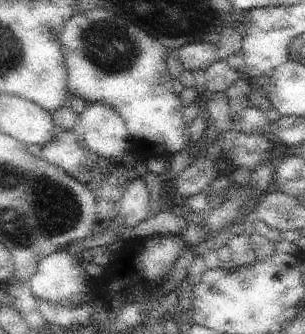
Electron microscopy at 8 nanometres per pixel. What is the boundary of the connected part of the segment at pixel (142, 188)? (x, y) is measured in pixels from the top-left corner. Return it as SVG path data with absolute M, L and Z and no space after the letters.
M138 178L129 181L121 198L120 217L126 227L136 228L142 220L152 215L150 209L150 192L145 180Z

